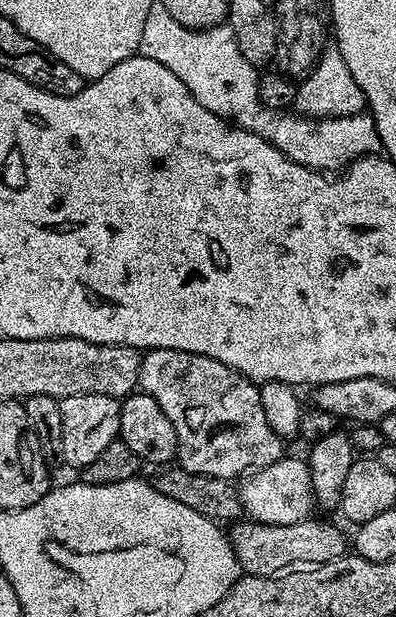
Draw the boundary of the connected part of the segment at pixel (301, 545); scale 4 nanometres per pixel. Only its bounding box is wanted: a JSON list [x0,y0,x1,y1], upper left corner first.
[228,517,348,579]

